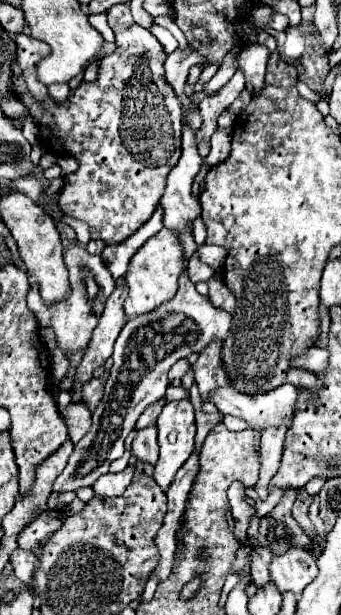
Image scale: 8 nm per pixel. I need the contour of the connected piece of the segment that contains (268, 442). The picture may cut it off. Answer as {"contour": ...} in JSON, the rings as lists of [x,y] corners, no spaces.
{"contour":[[[286,424],[274,428],[268,426],[262,432],[262,464],[260,464],[260,480],[256,484],[256,490],[268,490],[270,478],[276,474],[276,468],[280,464],[282,456],[282,446],[284,446],[284,434],[286,434]]]}

